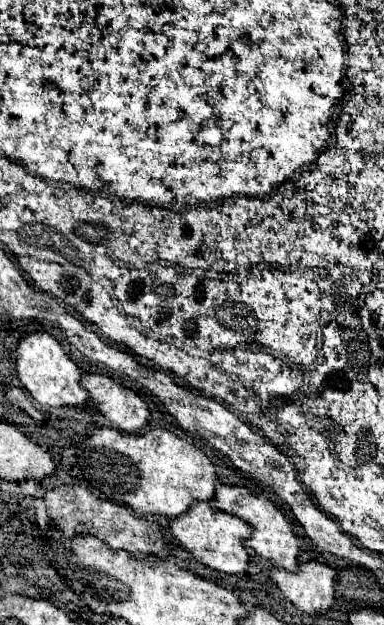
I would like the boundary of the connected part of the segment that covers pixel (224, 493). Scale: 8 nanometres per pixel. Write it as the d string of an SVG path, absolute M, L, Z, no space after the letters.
M218 485L212 507L222 509L230 515L236 515L254 527L254 533L246 545L252 547L252 551L256 555L270 561L274 567L282 567L286 571L298 571L298 567L300 567L298 565L298 551L300 551L298 537L292 531L292 523L280 513L280 509L268 497L264 497L264 495L240 495L238 487Z

